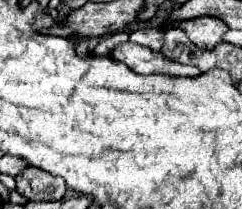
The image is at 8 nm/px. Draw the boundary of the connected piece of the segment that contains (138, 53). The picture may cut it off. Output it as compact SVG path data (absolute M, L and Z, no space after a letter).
M123 42L123 44L115 46L111 50L109 58L113 58L115 62L121 62L125 66L129 66L129 70L133 70L135 74L163 72L163 74L187 76L187 78L201 76L201 70L195 68L195 66L183 66L183 64L165 62L165 58L161 54L153 54L149 48L137 46L137 44L131 44L131 42Z

